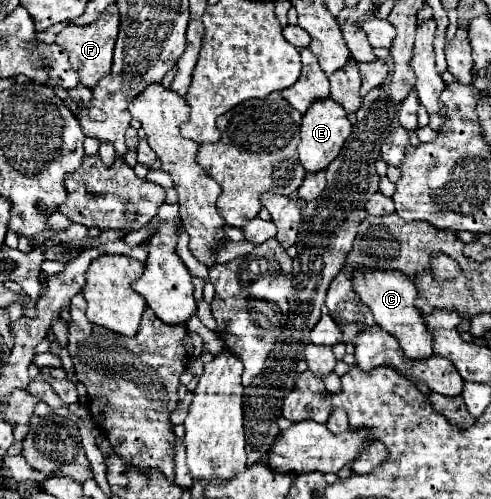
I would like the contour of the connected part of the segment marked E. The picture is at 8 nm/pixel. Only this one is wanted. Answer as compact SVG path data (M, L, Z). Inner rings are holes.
M331 98L315 100L315 104L311 104L307 114L303 114L303 122L301 122L301 142L299 142L297 150L299 150L299 160L301 160L303 168L307 172L325 170L337 158L337 154L341 152L349 134L351 134L351 122L349 122L343 106Z

